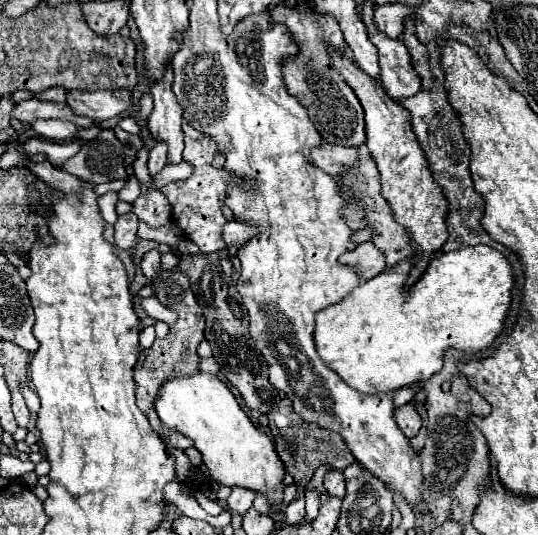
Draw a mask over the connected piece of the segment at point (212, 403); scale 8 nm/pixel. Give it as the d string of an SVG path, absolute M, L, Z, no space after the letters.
M198 373L168 379L168 383L164 383L160 389L156 411L166 427L194 441L194 447L202 453L210 475L220 485L264 493L270 509L280 511L284 505L284 465L276 455L270 437L254 427L230 389L216 375Z

